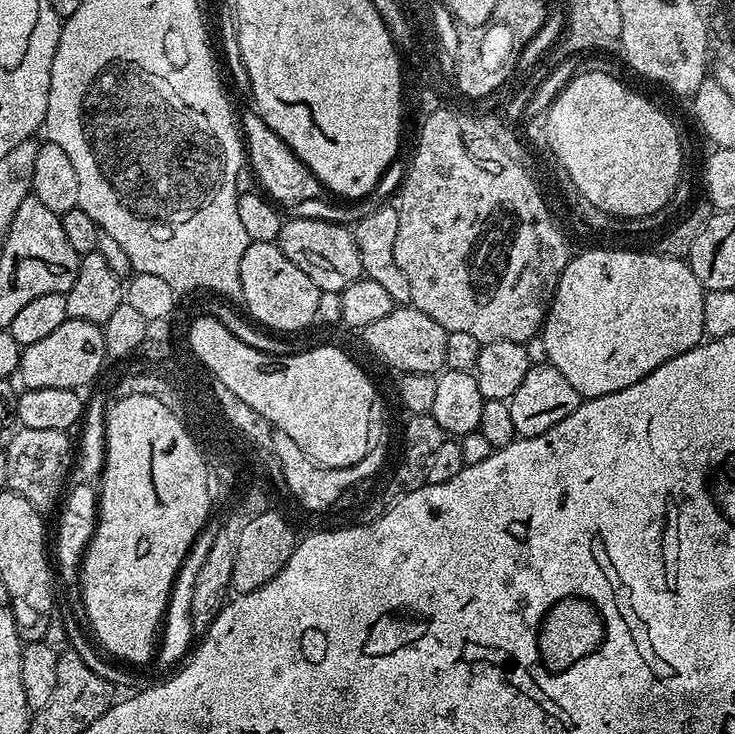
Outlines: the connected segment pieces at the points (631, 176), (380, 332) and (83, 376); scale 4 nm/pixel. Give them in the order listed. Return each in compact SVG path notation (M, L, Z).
M579 73L569 80L568 84L558 93L552 104L549 105L546 113L548 115L547 134L548 148L556 155L556 164L564 168L574 185L582 195L586 196L588 202L592 202L598 209L608 212L612 216L627 218L629 220L638 219L640 216L653 215L662 211L671 202L675 193L676 184L682 179L680 167L684 164L684 152L680 149L680 136L676 133L676 128L672 125L672 120L660 108L655 108L644 96L639 96L636 92L628 92L628 88L615 76L607 76L602 73Z
M411 306L393 307L386 318L370 322L370 326L362 329L365 346L381 360L383 367L410 370L413 374L436 374L445 367L448 333L434 318Z
M69 319L56 327L47 338L33 344L23 345L20 353L18 380L24 388L74 388L84 387L101 375L106 368L108 356L107 344L104 343L104 328L99 324Z

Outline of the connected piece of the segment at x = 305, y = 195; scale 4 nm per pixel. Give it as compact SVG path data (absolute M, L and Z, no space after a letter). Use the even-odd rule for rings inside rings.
M249 110L240 118L241 133L244 135L248 165L257 178L261 189L275 202L289 208L300 202L321 197L322 185L315 174L300 158L294 155L285 140L278 137L260 114Z

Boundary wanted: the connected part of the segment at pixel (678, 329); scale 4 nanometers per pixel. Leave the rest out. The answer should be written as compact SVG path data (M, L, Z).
M596 248L593 252L584 252L581 256L573 255L564 268L564 273L560 276L560 281L556 287L556 292L552 296L552 302L548 305L548 314L544 317L542 337L544 336L544 352L547 363L553 364L578 390L581 398L591 398L594 396L605 396L626 390L626 386L634 386L634 382L642 382L646 374L658 370L662 362L670 362L670 358L678 358L678 354L686 354L686 350L695 348L697 344L705 339L704 323L702 322L702 302L706 289L694 278L692 267L683 259L666 256L659 251L653 252L611 252L608 248Z

